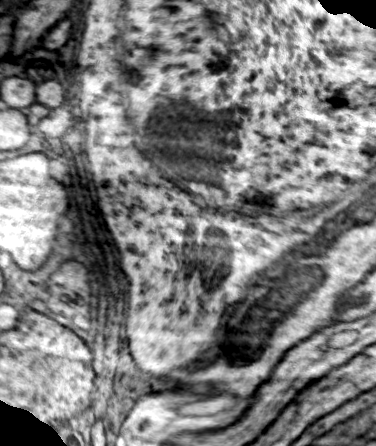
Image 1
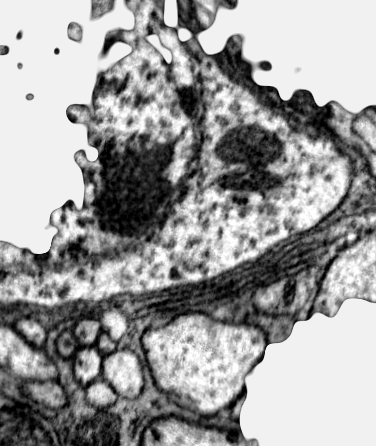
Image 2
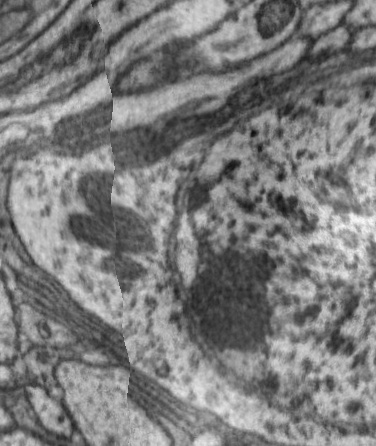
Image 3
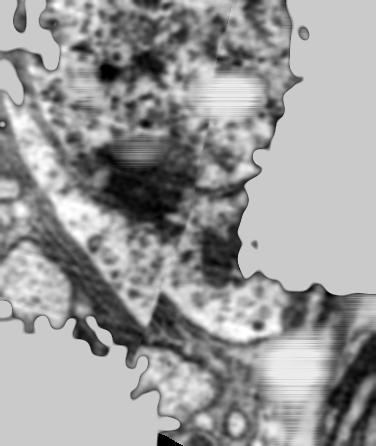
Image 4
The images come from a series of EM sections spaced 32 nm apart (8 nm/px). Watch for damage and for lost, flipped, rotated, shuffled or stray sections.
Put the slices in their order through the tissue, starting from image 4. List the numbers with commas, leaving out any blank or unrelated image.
4, 3, 2, 1

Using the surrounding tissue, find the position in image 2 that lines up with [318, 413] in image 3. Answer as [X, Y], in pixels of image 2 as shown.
[19, 264]

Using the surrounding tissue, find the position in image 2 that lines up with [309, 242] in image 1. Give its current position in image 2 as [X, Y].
[217, 61]

